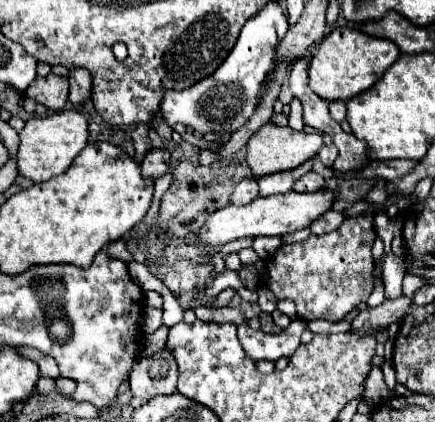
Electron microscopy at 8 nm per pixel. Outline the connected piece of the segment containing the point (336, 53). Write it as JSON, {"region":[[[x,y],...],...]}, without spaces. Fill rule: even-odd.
{"region":[[[352,25],[336,27],[322,39],[310,59],[310,89],[326,101],[348,101],[354,95],[370,89],[398,57],[400,49],[390,39],[372,37],[360,27]]]}

